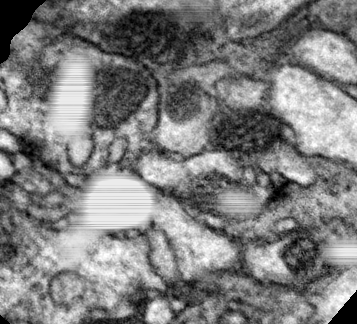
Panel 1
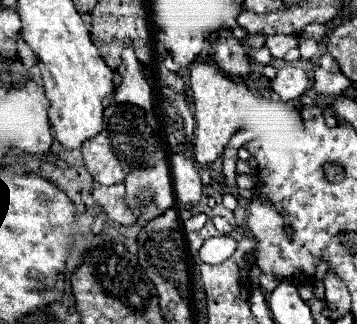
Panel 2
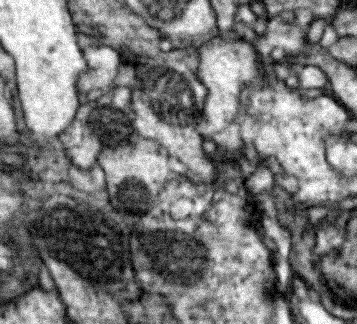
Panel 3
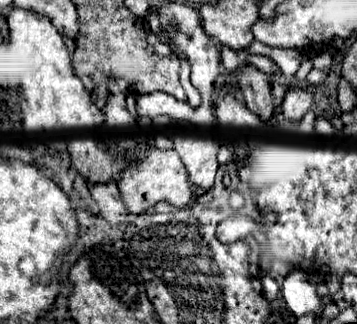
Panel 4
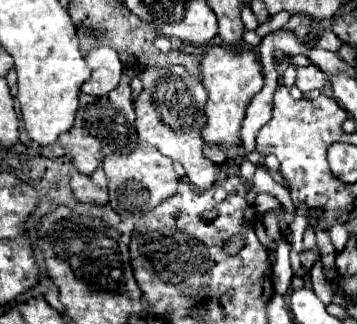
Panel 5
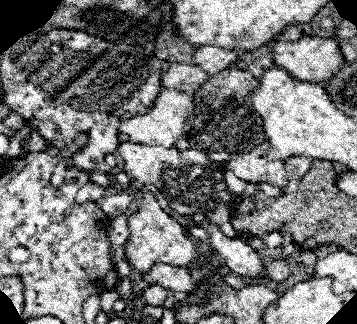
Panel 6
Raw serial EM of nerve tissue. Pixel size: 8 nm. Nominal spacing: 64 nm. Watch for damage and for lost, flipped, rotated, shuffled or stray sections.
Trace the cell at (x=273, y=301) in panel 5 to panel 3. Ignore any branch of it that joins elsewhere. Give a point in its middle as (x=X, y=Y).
(x=282, y=313)

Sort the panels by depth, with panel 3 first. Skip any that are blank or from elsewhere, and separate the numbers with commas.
3, 5, 1, 2, 4, 6

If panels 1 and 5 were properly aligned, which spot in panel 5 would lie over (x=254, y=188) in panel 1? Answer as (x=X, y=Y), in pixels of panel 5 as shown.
(x=149, y=88)

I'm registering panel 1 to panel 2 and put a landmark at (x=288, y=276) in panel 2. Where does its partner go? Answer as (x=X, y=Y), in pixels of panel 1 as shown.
(x=14, y=184)

